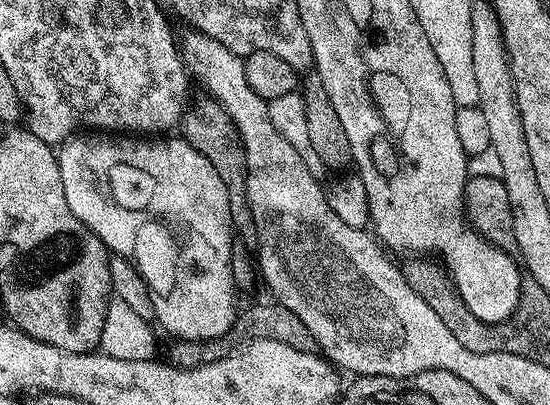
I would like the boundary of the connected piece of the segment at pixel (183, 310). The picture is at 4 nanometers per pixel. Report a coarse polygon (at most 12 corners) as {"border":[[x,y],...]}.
{"border":[[77,133],[71,213],[131,258],[156,322],[239,310],[234,208],[184,138]]}

